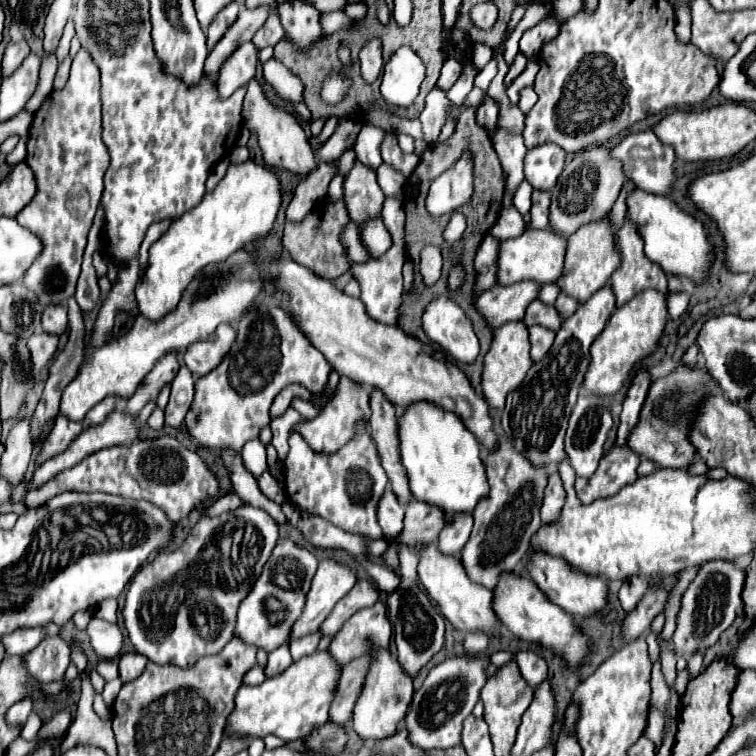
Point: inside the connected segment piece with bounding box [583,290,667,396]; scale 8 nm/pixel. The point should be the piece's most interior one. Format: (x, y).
(632, 332)

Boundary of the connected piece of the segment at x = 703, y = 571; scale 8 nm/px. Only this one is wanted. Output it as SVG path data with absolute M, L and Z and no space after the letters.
M707 562L699 568L695 580L681 598L681 608L677 612L677 626L671 636L675 656L691 656L695 652L703 652L719 640L719 634L731 626L737 616L737 610L743 606L741 592L745 584L745 572L737 570L731 562Z

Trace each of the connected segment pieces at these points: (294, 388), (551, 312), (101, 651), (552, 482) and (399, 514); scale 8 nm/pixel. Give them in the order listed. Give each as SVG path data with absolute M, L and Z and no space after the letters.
M291 384L285 387L274 399L271 408L270 416L276 417L282 415L290 406L294 398L301 398L310 401L312 394L303 386L299 384Z
M533 300L529 306L527 306L527 312L525 312L525 318L523 318L523 324L529 328L529 326L543 326L543 328L549 328L553 332L559 330L561 326L561 318L555 310L555 306L545 306L541 300Z
M91 618L87 624L87 634L91 638L93 650L103 660L113 660L123 646L123 634L117 624L109 624L101 618Z
M559 472L551 474L545 486L545 498L543 498L543 506L541 506L541 522L553 522L555 518L559 518L559 512L565 504L565 490L563 490L563 482L559 478Z
M387 488L379 502L379 510L377 510L377 518L383 528L385 538L395 538L399 534L399 530L403 530L403 512L405 510L399 504L399 500L395 498L393 490Z

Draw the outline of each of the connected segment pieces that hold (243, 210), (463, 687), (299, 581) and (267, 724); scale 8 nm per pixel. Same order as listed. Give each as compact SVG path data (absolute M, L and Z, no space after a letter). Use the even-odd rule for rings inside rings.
M247 160L243 164L231 164L227 170L227 176L217 184L217 188L205 194L195 208L187 210L181 218L177 218L169 226L169 232L165 232L151 246L149 262L137 282L137 302L139 302L141 314L149 320L159 320L163 314L173 310L179 304L179 298L187 288L187 284L191 282L191 278L195 278L195 274L203 266L207 266L209 262L223 262L223 258L229 258L235 250L241 250L249 240L257 240L265 236L273 228L279 204L281 204L281 188L273 172L255 164L253 160Z
M459 656L447 658L429 672L419 692L413 694L413 702L405 718L405 726L413 746L419 746L423 750L445 750L461 746L463 720L473 712L475 704L479 702L479 692L485 684L487 666L489 658Z
M279 538L271 558L267 560L261 576L255 582L255 588L251 588L251 594L247 594L247 598L243 598L243 602L239 604L237 626L235 626L233 636L241 638L249 646L263 648L265 652L273 652L275 648L283 646L283 642L287 642L287 638L291 634L293 622L299 618L299 614L303 610L305 594L311 586L311 578L317 570L317 564L319 564L317 558L309 550L297 546L289 538ZM269 600L277 600L281 604L281 608L283 608L281 618L273 618Z
M317 652L293 662L283 674L267 678L259 686L241 686L235 696L235 708L227 718L225 736L233 738L265 738L275 734L285 742L305 738L315 728L327 722L335 684L341 666L327 652Z

